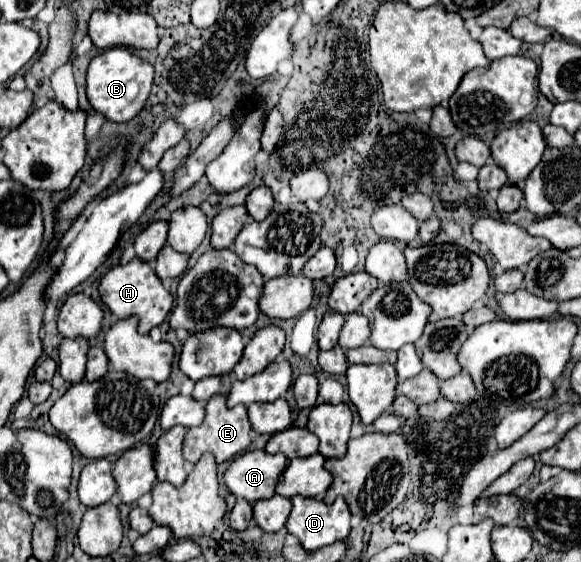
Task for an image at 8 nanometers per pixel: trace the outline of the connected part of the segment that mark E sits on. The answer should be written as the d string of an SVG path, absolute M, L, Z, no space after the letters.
M214 395L208 405L206 405L206 417L202 421L202 425L198 427L190 427L186 437L184 437L184 459L190 463L196 463L202 453L210 451L216 457L216 463L224 463L240 453L244 453L252 441L250 437L250 421L246 415L246 407L238 405L234 409L226 407L226 397L224 395Z

